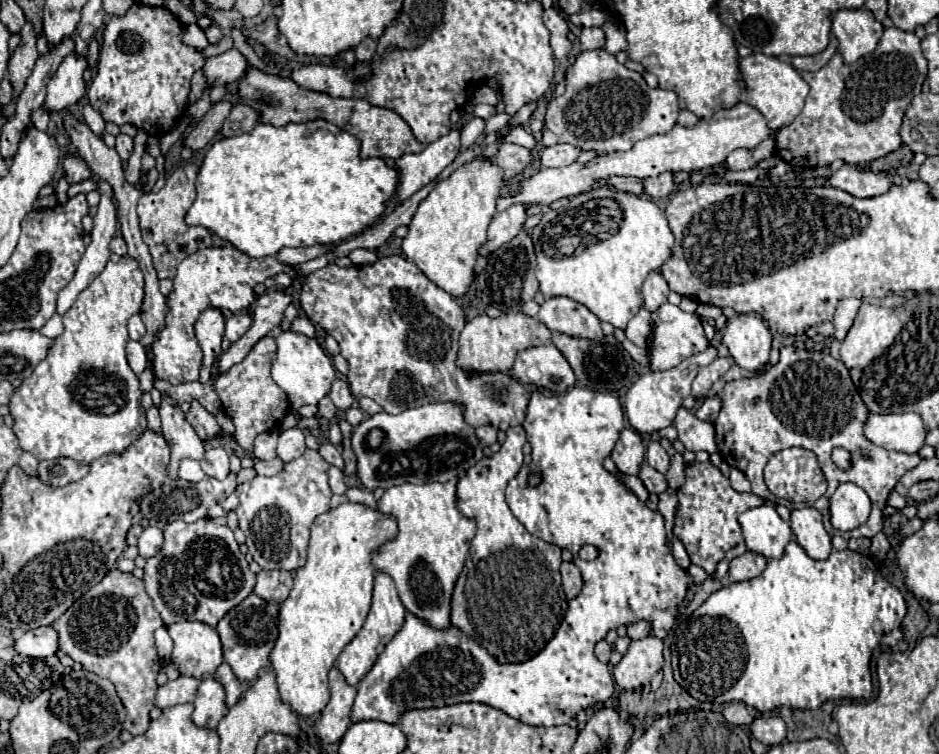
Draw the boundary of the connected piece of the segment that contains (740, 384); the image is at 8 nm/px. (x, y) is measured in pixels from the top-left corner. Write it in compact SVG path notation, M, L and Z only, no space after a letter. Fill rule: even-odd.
M785 346L781 348L781 358L771 370L757 378L741 378L725 382L723 390L719 392L721 412L715 420L715 440L723 460L731 466L741 470L757 494L763 500L777 502L779 500L767 490L763 482L763 466L767 460L783 448L801 446L813 450L817 460L827 478L827 492L815 500L811 506L823 514L825 530L831 537L841 535L843 538L873 538L877 532L883 530L883 508L887 504L889 492L901 480L901 476L913 470L921 458L919 454L903 454L903 452L889 452L885 448L873 446L863 436L863 424L869 416L857 388L853 386L849 372L841 360L831 358L827 352L811 352L805 348ZM841 446L851 452L853 468L839 470L831 462L831 450ZM853 482L861 486L873 502L869 520L849 532L835 530L829 520L829 498L839 484Z

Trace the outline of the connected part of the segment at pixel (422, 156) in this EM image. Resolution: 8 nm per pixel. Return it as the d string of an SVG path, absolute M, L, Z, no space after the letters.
M451 130L439 140L431 142L419 154L405 154L395 162L399 170L399 182L395 196L399 202L411 198L417 190L435 180L443 168L447 168L459 154L459 132Z

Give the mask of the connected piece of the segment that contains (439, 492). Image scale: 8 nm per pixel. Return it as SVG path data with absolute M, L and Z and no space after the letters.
M453 480L451 482L423 482L423 484L393 486L393 488L385 490L385 494L377 502L377 512L381 512L385 516L393 516L399 526L399 532L393 540L387 540L377 548L377 552L373 554L373 566L377 570L387 572L393 578L399 598L409 612L427 620L433 628L441 628L441 630L451 626L451 622L449 622L451 592L463 570L471 538L475 536L475 530L477 530L477 524L473 522L473 518L465 518L457 510L455 502L457 502L457 490L455 490Z

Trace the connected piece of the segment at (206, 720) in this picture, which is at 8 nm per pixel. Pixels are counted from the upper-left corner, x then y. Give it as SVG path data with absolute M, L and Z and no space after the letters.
M207 676L199 686L193 722L203 728L215 728L227 710L229 708L225 706L225 690L221 690L221 682L217 682L213 676Z

